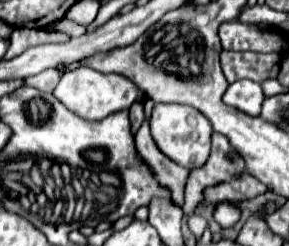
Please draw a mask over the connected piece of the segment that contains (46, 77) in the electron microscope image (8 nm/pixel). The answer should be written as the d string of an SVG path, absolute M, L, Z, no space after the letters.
M46 69L46 71L42 71L42 73L34 75L34 77L28 77L28 79L26 79L26 85L32 85L32 87L36 87L36 89L40 89L40 91L50 93L50 91L56 87L58 79L60 79L58 71Z

